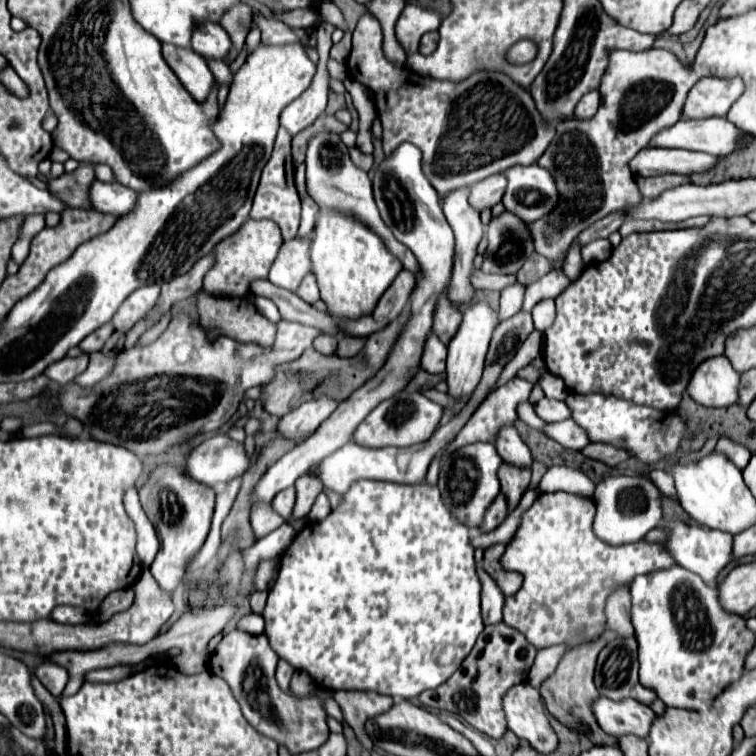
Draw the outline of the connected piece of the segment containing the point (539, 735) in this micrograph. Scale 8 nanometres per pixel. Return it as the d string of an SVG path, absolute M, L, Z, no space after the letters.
M521 683L509 689L503 697L503 709L509 729L525 739L539 753L553 753L557 749L557 735L549 725L541 695L529 683Z

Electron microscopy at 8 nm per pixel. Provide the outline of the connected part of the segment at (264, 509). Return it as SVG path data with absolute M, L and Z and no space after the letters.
M255 505L251 509L251 527L253 527L257 539L269 535L283 523L285 523L285 519L273 509L273 505Z

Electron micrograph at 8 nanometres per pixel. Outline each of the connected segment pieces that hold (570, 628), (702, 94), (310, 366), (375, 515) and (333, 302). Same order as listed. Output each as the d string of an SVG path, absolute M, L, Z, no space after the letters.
M567 491L541 493L531 509L523 513L521 525L501 557L501 567L505 571L517 571L523 575L521 589L513 597L505 599L503 621L523 633L525 639L537 649L561 643L571 649L581 643L595 641L605 631L605 601L609 593L617 589L617 585L629 585L639 573L655 573L677 565L677 561L673 561L673 557L669 557L669 553L665 553L665 549L661 549L657 543L647 543L641 539L631 545L615 547L601 541L593 533L593 515L595 505L591 497Z
M705 77L687 95L681 117L683 119L705 119L705 117L725 117L729 107L741 97L743 81Z
M401 315L399 319L389 323L385 329L369 335L361 353L357 353L351 359L341 359L337 355L325 357L323 353L317 353L315 349L307 349L301 359L291 361L291 365L281 365L281 369L277 369L277 377L273 377L273 381L265 383L265 387L263 387L263 393L261 393L263 409L271 415L281 417L313 397L325 395L325 397L337 397L337 403L345 401L357 387L361 387L367 379L371 379L383 367L383 363L389 355L389 349L397 339L397 331L403 327L405 319L407 317Z
M357 481L343 495L341 505L329 513L321 523L307 523L301 533L297 533L291 547L281 557L281 569L275 585L269 591L267 607L263 611L265 619L265 635L273 647L273 651L285 659L295 669L307 671L313 681L323 689L345 689L345 691L375 691L389 697L413 699L425 689L435 689L445 683L455 669L463 663L463 659L473 649L479 633L483 631L481 605L479 605L481 583L475 573L473 547L469 543L469 529L461 525L451 511L445 507L441 493L437 487L431 487L427 481L419 485L399 485L385 481Z
M333 211L319 213L311 245L311 263L321 301L327 305L329 315L337 319L357 319L369 315L379 297L403 269L401 261L387 251L383 241L373 231L351 215L345 217L345 213Z

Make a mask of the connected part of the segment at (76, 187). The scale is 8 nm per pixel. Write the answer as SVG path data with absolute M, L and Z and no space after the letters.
M81 163L73 173L63 173L57 179L47 181L49 193L59 201L65 201L69 207L91 207L89 205L89 187L95 181L93 165Z

